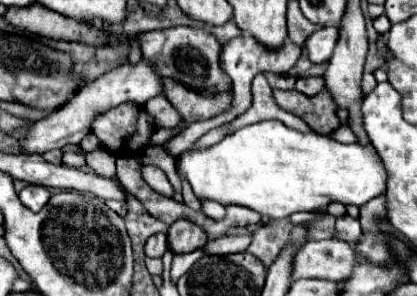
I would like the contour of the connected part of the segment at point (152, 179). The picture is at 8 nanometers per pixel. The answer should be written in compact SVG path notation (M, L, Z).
M143 166L143 178L155 192L159 192L159 194L163 194L167 198L173 198L175 188L171 186L171 182L167 180L167 176L165 176L165 172L161 168L157 168L157 166Z

